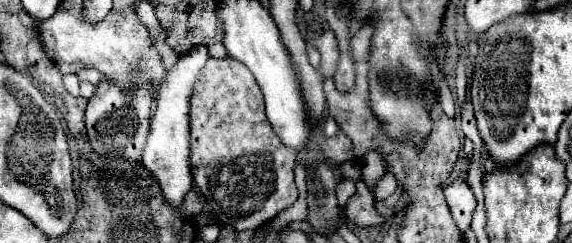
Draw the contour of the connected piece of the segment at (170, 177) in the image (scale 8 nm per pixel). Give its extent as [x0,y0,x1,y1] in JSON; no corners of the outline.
[142,45,208,209]

